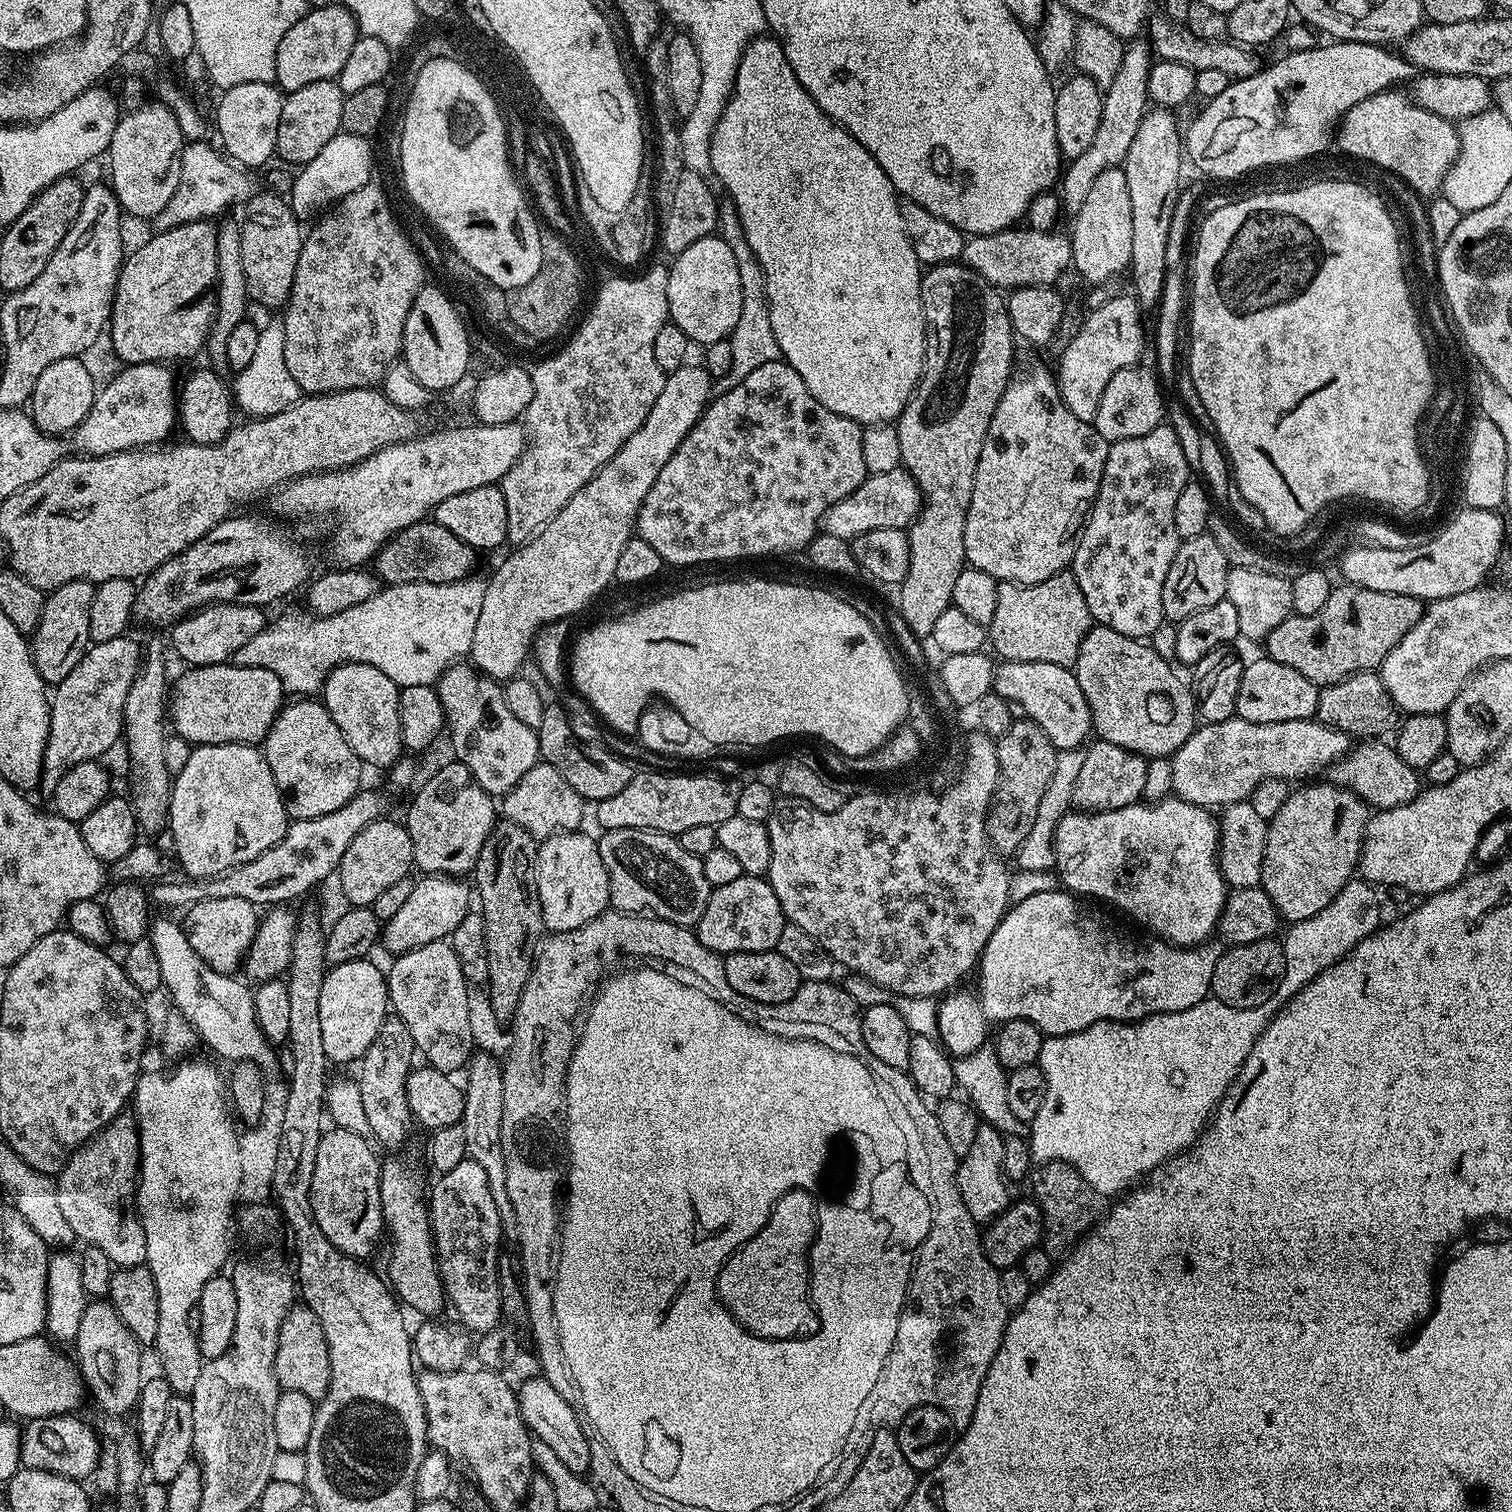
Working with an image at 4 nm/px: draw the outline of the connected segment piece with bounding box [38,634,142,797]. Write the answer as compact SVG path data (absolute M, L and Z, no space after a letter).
M128 634L109 641L93 643L81 661L55 685L50 696L50 734L46 738L44 769L40 775L39 795L51 797L58 782L78 762L99 761L121 739L124 730L126 694L140 669L142 648Z

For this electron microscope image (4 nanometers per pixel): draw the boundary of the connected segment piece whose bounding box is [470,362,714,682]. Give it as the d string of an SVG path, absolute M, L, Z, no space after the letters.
M685 362L681 368L667 373L662 386L662 394L650 406L650 414L646 414L646 422L630 434L630 438L562 506L562 510L549 524L540 529L526 544L521 544L501 562L492 577L487 577L482 598L482 614L478 614L478 623L474 629L474 642L470 653L471 663L477 672L497 682L507 682L521 671L524 659L529 659L533 651L533 640L537 632L555 620L567 620L580 612L592 599L599 597L613 583L615 566L621 557L622 548L634 536L636 516L640 513L646 494L650 494L650 486L654 486L654 478L662 474L662 466L670 462L674 450L682 446L686 434L700 420L714 396L714 381L710 373L699 363Z

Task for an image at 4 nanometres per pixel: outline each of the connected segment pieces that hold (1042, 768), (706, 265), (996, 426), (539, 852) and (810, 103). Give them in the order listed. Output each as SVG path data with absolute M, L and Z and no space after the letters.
M1027 718L1013 719L1010 730L996 740L1000 782L996 785L992 807L988 809L988 839L997 852L1016 853L1022 846L1022 838L1030 834L1034 814L1038 814L1038 802L1042 802L1042 794L1046 794L1046 786L1050 786L1054 774L1057 751L1042 726Z
M713 234L706 238L698 238L694 246L686 246L686 250L675 253L673 264L668 268L668 314L671 323L679 326L693 345L707 346L727 340L731 337L734 326L738 326L738 318L742 318L742 277L738 274L738 262L734 258L734 250L725 242L723 236Z
M1028 368L1025 372L1017 371L1009 380L998 406L994 410L994 418L990 418L990 426L986 430L986 442L982 442L982 454L978 458L978 470L974 474L974 494L970 494L970 510L966 514L966 530L964 531L964 559L978 570L986 570L997 582L1006 584L1037 584L1046 582L1054 574L1065 571L1071 565L1076 549L1076 541L1088 513L1092 511L1092 502L1098 494L1098 486L1102 482L1102 470L1106 466L1106 454L1109 441L1098 434L1095 423L1077 418L1060 397L1060 387L1056 385L1055 375L1044 368Z
M584 830L559 832L546 840L539 841L536 849L536 885L538 902L542 906L542 922L549 933L569 932L586 926L610 908L610 882L606 866L602 862L600 846L595 835L587 836Z
M761 34L746 46L742 58L738 62L738 74L734 82L732 96L728 100L726 110L720 116L718 126L710 142L710 162L713 177L725 188L727 199L734 202L738 210L738 218L742 222L742 230L746 242L750 242L750 250L758 258L764 275L766 298L770 306L770 326L774 326L774 338L778 338L780 355L806 382L806 390L826 406L834 414L842 414L842 418L850 418L855 424L892 424L900 419L902 410L920 381L924 369L924 342L926 325L924 323L924 307L920 297L920 278L922 265L918 254L914 254L914 246L910 246L910 234L906 234L906 226L900 213L901 197L896 187L886 178L886 170L878 166L878 162L859 144L851 134L835 120L831 120L816 105L814 98L806 94L802 82L794 74L790 62L784 53L784 47L771 34Z

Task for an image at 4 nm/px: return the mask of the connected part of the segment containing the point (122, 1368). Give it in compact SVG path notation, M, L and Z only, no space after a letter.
M96 1298L85 1303L74 1347L74 1363L80 1369L87 1395L93 1396L97 1406L112 1416L120 1416L123 1412L131 1413L140 1399L142 1345L134 1338L134 1334L130 1334L130 1330L126 1330L126 1324L122 1322L122 1318L118 1318L118 1310L114 1310L107 1299Z

